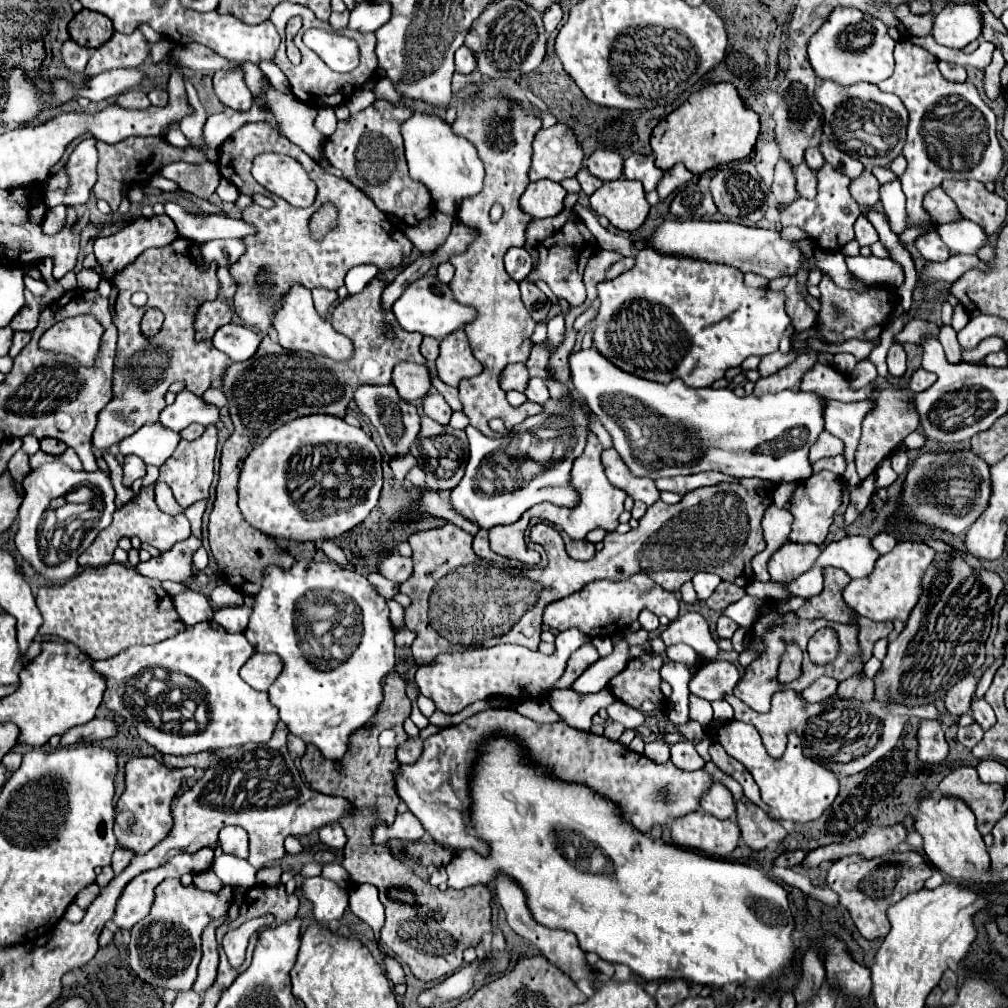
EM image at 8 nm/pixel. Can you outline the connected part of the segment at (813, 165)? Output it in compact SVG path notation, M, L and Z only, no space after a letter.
M807 148L807 152L805 152L805 162L807 162L807 166L809 166L811 170L819 170L819 168L825 164L825 158L823 158L823 154L819 152L819 148Z

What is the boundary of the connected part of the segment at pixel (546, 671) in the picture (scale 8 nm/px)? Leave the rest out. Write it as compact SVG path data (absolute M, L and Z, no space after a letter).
M577 628L559 632L555 638L555 652L545 656L541 652L527 650L525 646L515 644L497 644L493 648L467 648L463 652L439 654L431 664L419 666L415 672L415 682L423 696L431 698L437 710L455 714L465 706L487 700L491 696L507 696L513 700L537 700L555 686L563 676L569 656L587 642L587 636Z

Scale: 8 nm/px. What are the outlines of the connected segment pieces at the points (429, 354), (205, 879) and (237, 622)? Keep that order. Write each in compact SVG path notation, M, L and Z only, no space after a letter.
M423 338L423 342L421 342L421 354L429 362L435 362L437 356L439 356L439 340L435 340L435 338Z
M207 870L207 872L203 872L203 874L199 874L199 876L193 876L193 884L195 884L195 888L199 888L199 890L211 890L211 892L217 892L217 890L221 890L221 880L213 874L213 870Z
M243 596L243 604L241 606L227 606L227 608L219 608L213 616L213 620L217 624L223 624L225 630L229 632L243 632L251 614L251 606L253 606L253 596Z

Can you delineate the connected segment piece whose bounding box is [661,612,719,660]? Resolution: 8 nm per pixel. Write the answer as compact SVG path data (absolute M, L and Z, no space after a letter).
M687 612L683 616L679 616L677 620L673 620L661 634L661 638L669 638L669 646L673 644L689 644L693 646L693 650L699 656L708 660L715 660L717 658L717 644L711 638L709 626L705 622L705 618L697 612Z

